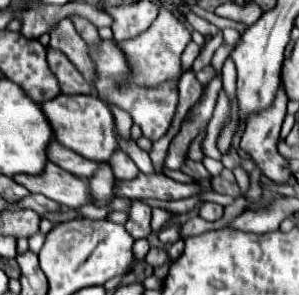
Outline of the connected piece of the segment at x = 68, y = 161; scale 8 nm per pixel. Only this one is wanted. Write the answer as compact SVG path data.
M53 140L53 142L49 144L47 158L49 158L49 162L57 164L59 168L63 168L63 170L67 170L67 172L71 172L71 174L77 174L77 176L81 176L81 178L91 178L91 176L97 172L97 168L99 168L97 162L79 156L77 152L65 148L65 146L59 144L57 140Z

